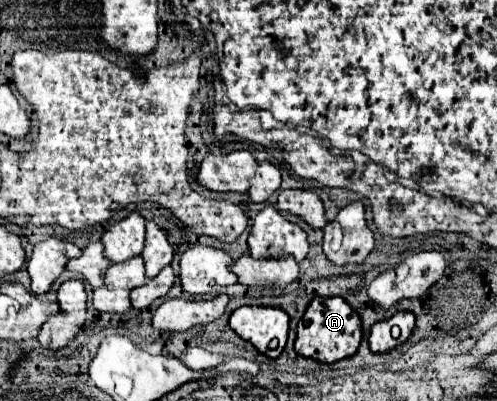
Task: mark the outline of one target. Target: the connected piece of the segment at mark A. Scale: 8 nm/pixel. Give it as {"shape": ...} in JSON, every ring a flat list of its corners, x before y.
{"shape":[[317,297,317,299,313,299,313,303,307,307,303,319,299,321,295,351,301,357,309,357,319,363,335,363,335,361,355,355,355,351,359,349,359,343,361,343,359,315,341,297,331,297,331,299]]}

